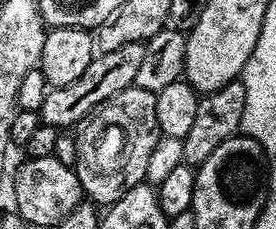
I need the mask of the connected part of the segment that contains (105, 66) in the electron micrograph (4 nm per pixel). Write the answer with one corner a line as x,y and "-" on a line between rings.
129,43
120,45
120,49
112,49
112,53
95,54
94,59
84,69
81,77
76,77
72,85
63,87
50,87
44,97
40,112
43,124
54,129
70,129
77,125
89,111
108,101
113,95
118,95
124,89
134,86
136,72
144,62
148,47
146,43

